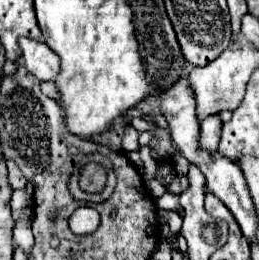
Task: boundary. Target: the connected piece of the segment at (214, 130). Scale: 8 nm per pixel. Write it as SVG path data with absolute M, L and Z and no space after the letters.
M211 115L205 121L201 121L199 147L207 153L215 153L219 139L221 139L221 119L217 115Z

